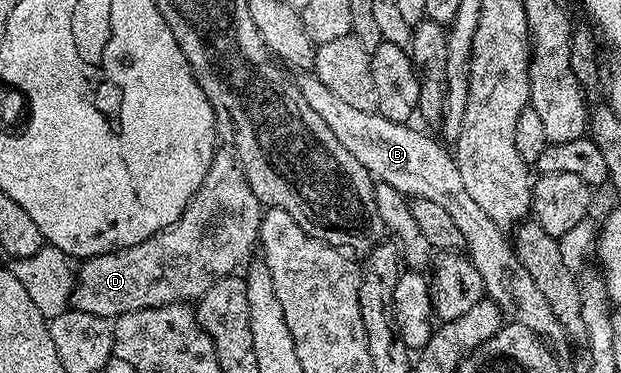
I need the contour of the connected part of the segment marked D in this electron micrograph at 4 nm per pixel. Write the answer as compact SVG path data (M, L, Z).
M219 150L213 155L203 186L175 223L135 246L86 256L80 261L70 305L78 312L116 318L131 310L200 298L219 278L234 275L237 267L250 259L249 251L254 251L261 234L262 215L263 206L251 194L241 163L232 151Z

